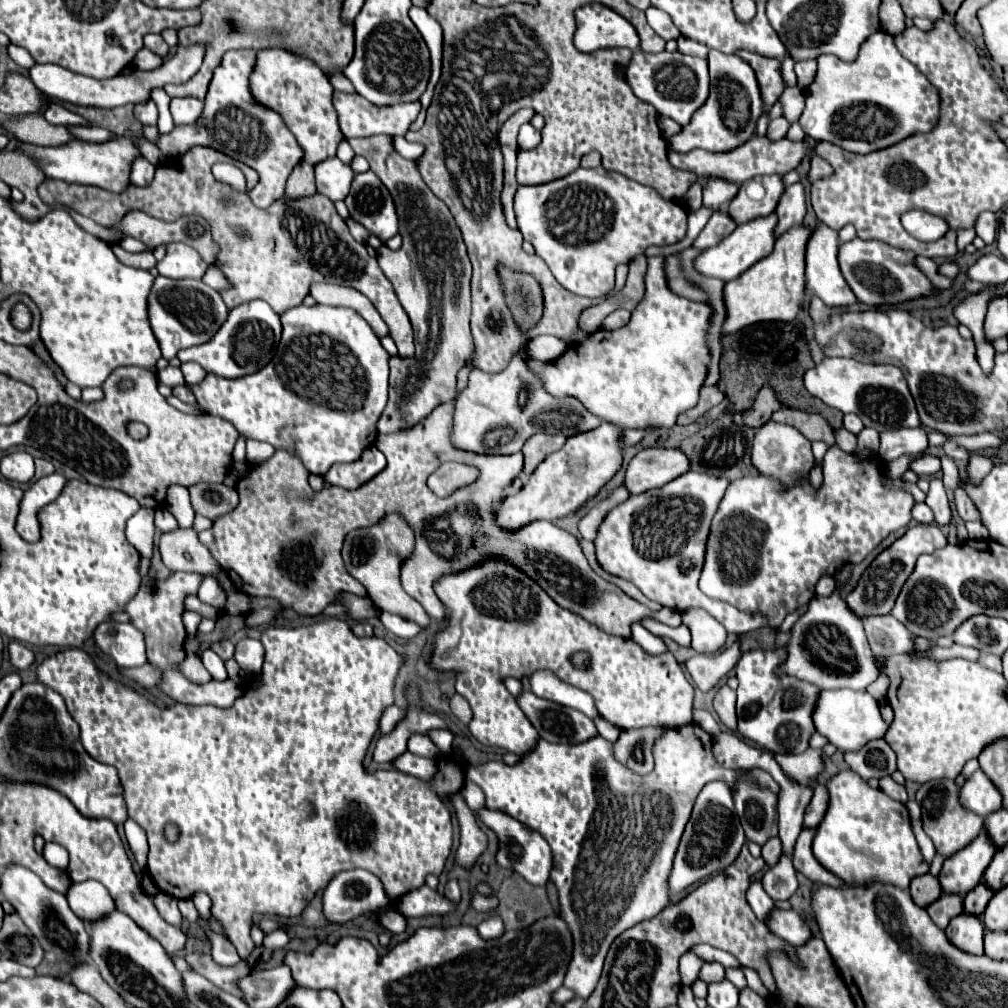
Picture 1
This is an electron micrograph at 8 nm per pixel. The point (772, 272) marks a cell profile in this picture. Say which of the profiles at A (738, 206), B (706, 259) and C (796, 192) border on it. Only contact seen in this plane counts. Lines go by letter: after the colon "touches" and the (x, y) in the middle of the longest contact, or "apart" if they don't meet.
A: apart
B: touches (754, 265)
C: touches (787, 230)

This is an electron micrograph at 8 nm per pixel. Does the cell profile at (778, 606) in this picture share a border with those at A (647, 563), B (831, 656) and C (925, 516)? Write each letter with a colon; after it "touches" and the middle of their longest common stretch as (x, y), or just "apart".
A: touches (702, 567)
B: touches (843, 566)
C: touches (911, 510)

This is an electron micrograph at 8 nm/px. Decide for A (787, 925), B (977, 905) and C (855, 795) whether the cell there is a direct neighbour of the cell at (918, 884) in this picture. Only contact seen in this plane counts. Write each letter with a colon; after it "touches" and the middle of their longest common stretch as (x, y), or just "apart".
A: apart
B: apart
C: touches (915, 876)

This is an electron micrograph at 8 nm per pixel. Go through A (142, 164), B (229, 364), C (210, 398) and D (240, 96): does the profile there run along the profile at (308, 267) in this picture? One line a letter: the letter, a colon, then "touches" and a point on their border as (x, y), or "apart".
A: touches (148, 183)
B: touches (259, 299)
C: touches (291, 308)
D: touches (211, 147)

